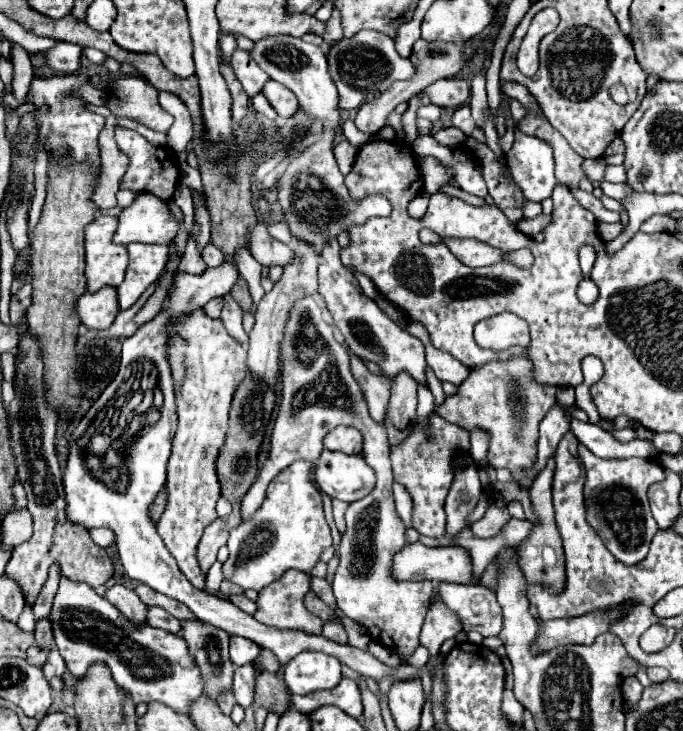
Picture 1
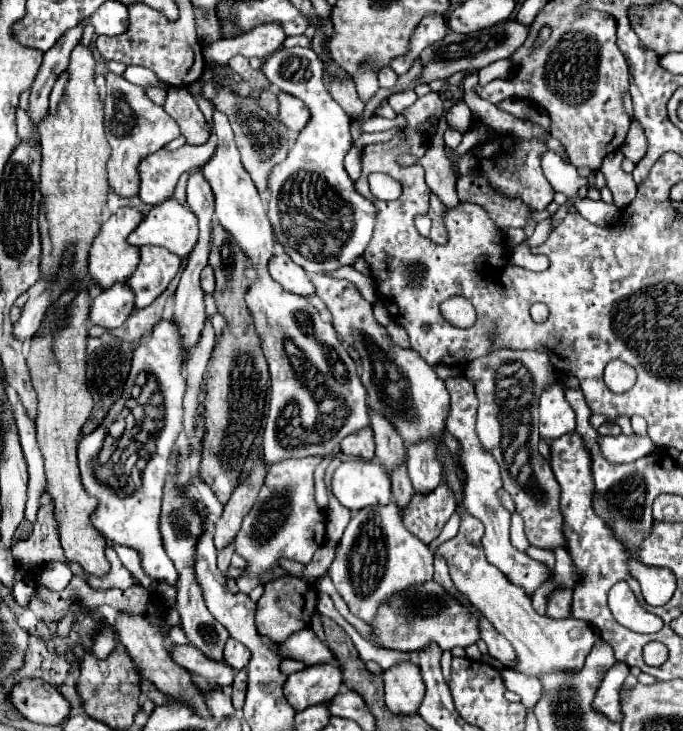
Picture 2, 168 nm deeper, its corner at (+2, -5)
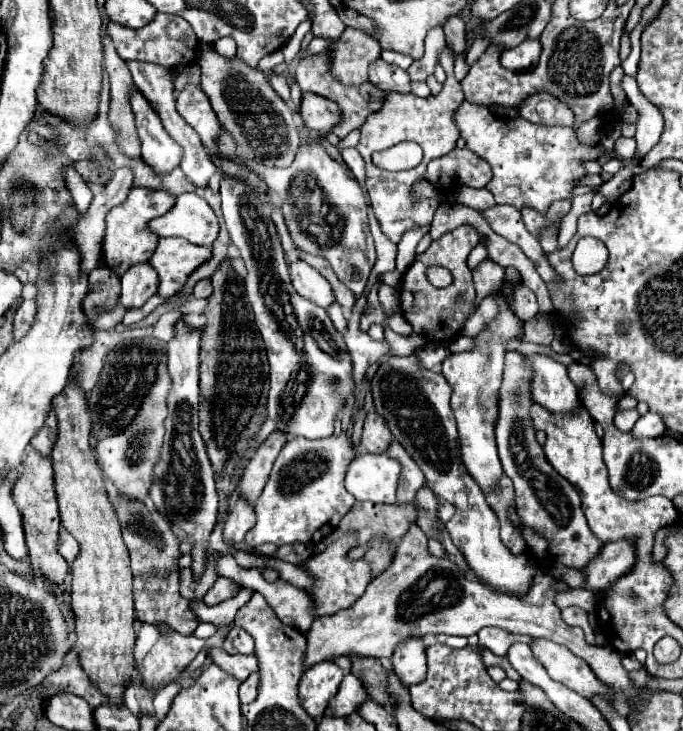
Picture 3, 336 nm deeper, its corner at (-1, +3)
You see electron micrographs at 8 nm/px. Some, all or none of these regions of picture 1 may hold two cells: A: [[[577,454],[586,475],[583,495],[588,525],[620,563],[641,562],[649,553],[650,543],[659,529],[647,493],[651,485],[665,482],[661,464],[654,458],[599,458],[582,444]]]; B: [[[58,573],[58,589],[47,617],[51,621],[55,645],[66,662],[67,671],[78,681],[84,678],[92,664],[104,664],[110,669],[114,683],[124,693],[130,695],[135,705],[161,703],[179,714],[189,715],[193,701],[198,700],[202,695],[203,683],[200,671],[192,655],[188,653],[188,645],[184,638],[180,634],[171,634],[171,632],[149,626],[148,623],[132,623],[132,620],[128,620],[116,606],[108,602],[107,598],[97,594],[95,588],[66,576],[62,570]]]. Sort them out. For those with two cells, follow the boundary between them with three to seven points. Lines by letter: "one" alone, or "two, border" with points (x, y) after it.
A: one
B: one

